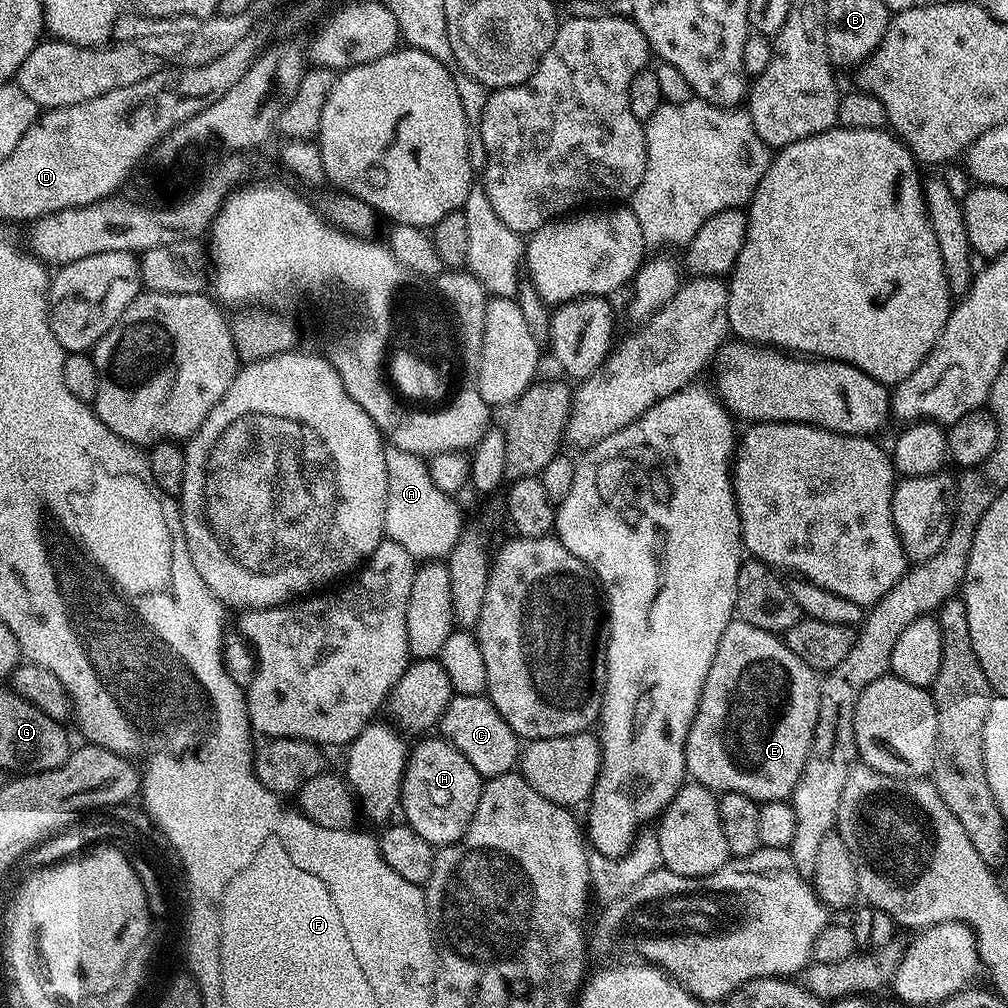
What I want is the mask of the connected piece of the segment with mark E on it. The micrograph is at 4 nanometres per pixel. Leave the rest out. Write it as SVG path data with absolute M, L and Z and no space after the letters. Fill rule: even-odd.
M734 618L722 630L722 642L718 642L718 650L714 654L714 662L710 662L710 674L706 674L706 686L702 686L702 698L698 702L698 710L694 714L694 722L688 731L686 746L684 747L684 766L687 775L693 781L717 794L737 792L746 794L751 800L763 802L765 800L788 800L794 786L798 786L798 778L806 766L806 758L810 754L810 746L814 738L814 726L818 722L818 702L820 701L821 677L794 650L790 650L777 633L767 632L758 626L750 626L750 622Z

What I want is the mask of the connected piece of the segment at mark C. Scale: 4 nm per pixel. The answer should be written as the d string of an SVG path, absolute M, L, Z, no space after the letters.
M453 695L451 702L449 702L442 714L438 732L443 739L454 746L454 750L458 750L458 754L462 754L462 758L466 758L466 762L470 762L470 766L474 766L474 770L478 770L481 778L501 776L517 767L522 751L521 741L514 734L514 730L510 730L506 718L502 718L502 714L498 714L498 710L492 704L492 701L488 699L487 695Z

